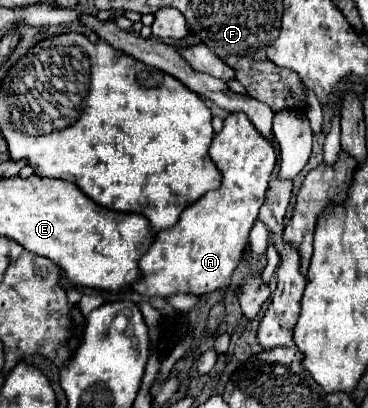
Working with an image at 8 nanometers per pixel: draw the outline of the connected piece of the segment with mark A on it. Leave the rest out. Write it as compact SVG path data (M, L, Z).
M233 112L225 118L223 130L213 136L209 154L223 174L221 188L207 192L183 210L175 226L155 236L151 248L139 258L139 272L143 276L131 286L137 294L165 298L183 292L201 296L229 286L233 270L239 266L249 242L253 222L265 202L277 154L273 142L261 136L243 112Z

